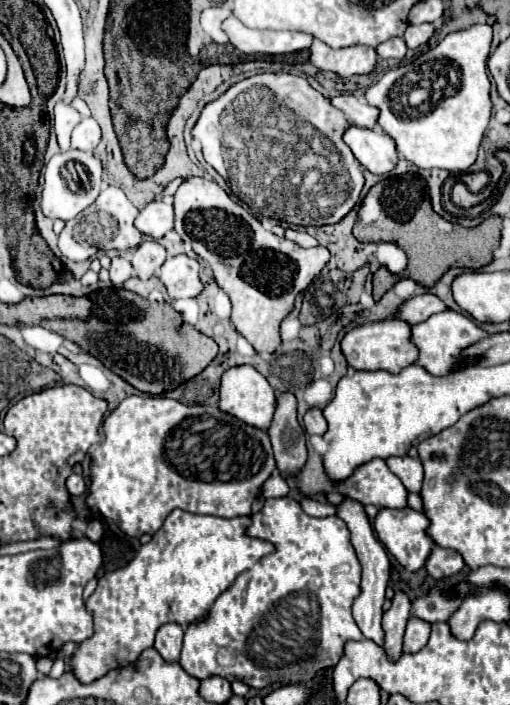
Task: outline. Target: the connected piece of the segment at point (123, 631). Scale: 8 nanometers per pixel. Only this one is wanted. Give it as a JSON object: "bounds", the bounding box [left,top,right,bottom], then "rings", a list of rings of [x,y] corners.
{"bounds":[70,509,272,683],"rings":[[[174,509],[164,521],[162,529],[152,537],[150,543],[142,545],[138,555],[122,569],[106,573],[98,579],[96,591],[86,599],[86,609],[94,617],[94,635],[76,645],[76,651],[70,655],[70,673],[80,683],[92,683],[112,669],[134,665],[140,653],[148,647],[154,647],[156,631],[166,623],[178,623],[182,627],[204,617],[214,605],[216,597],[232,585],[232,581],[246,569],[254,567],[264,555],[272,553],[272,543],[252,539],[244,533],[250,517],[214,517],[214,515],[196,515],[182,509]]]}

